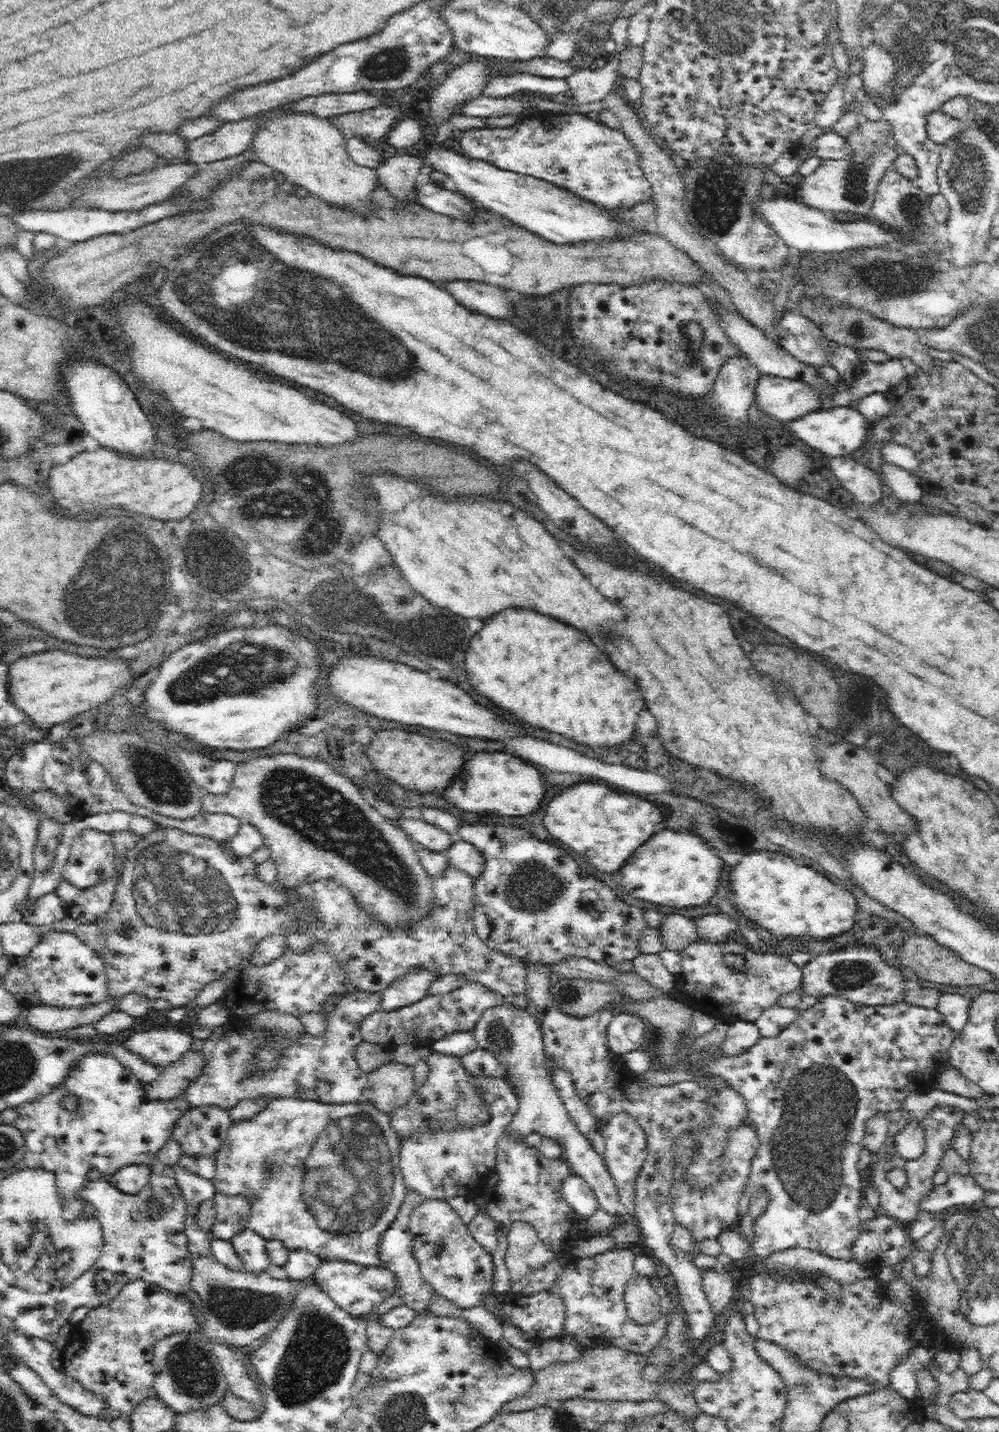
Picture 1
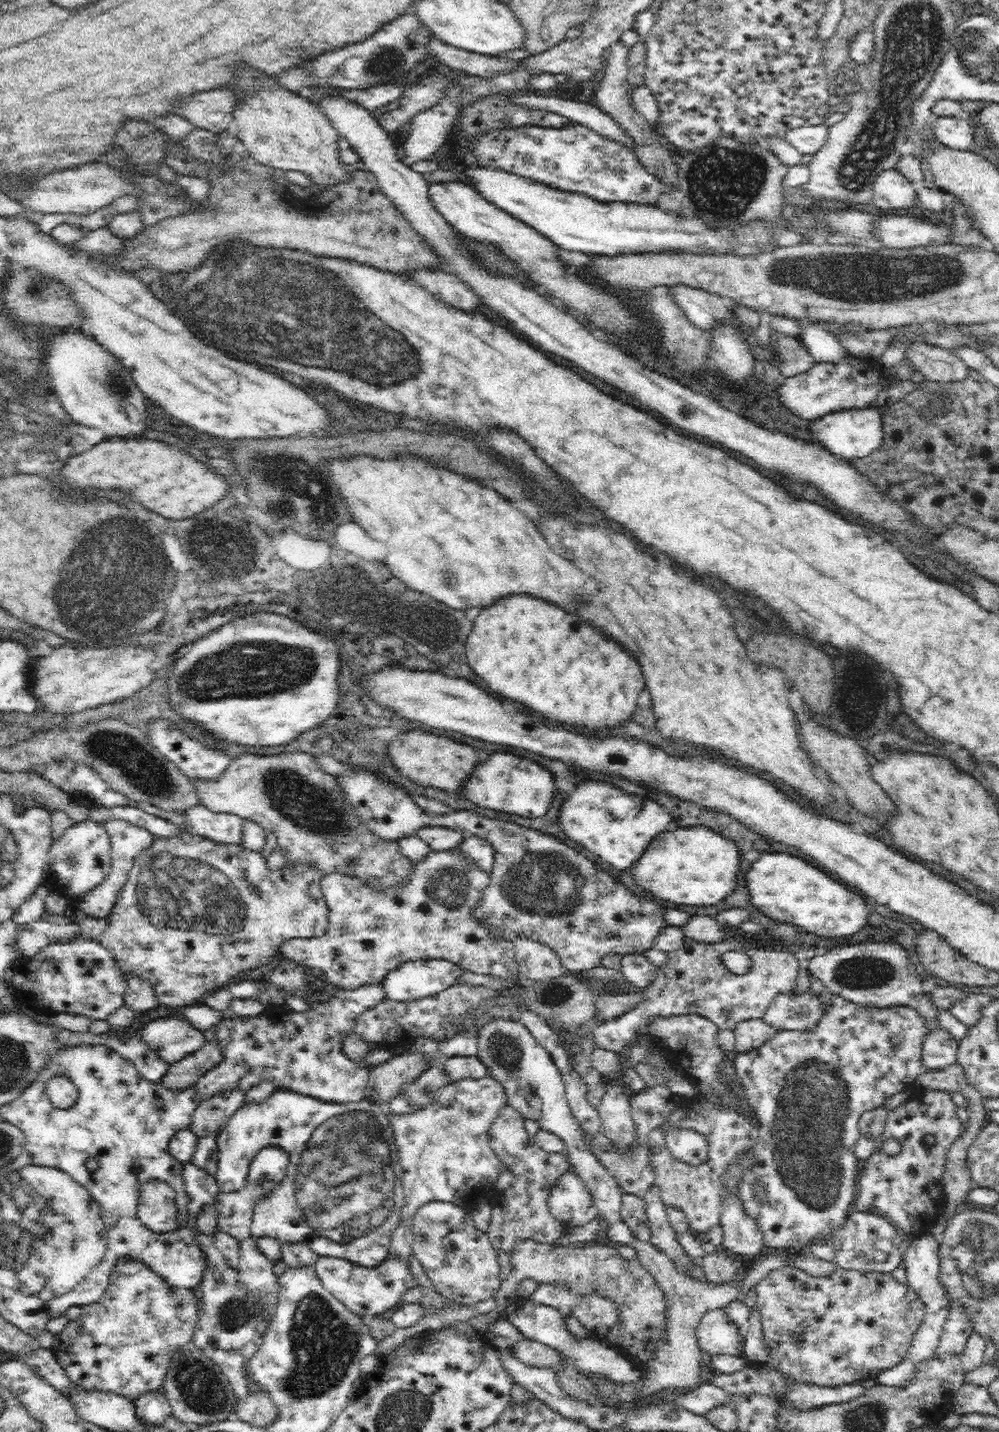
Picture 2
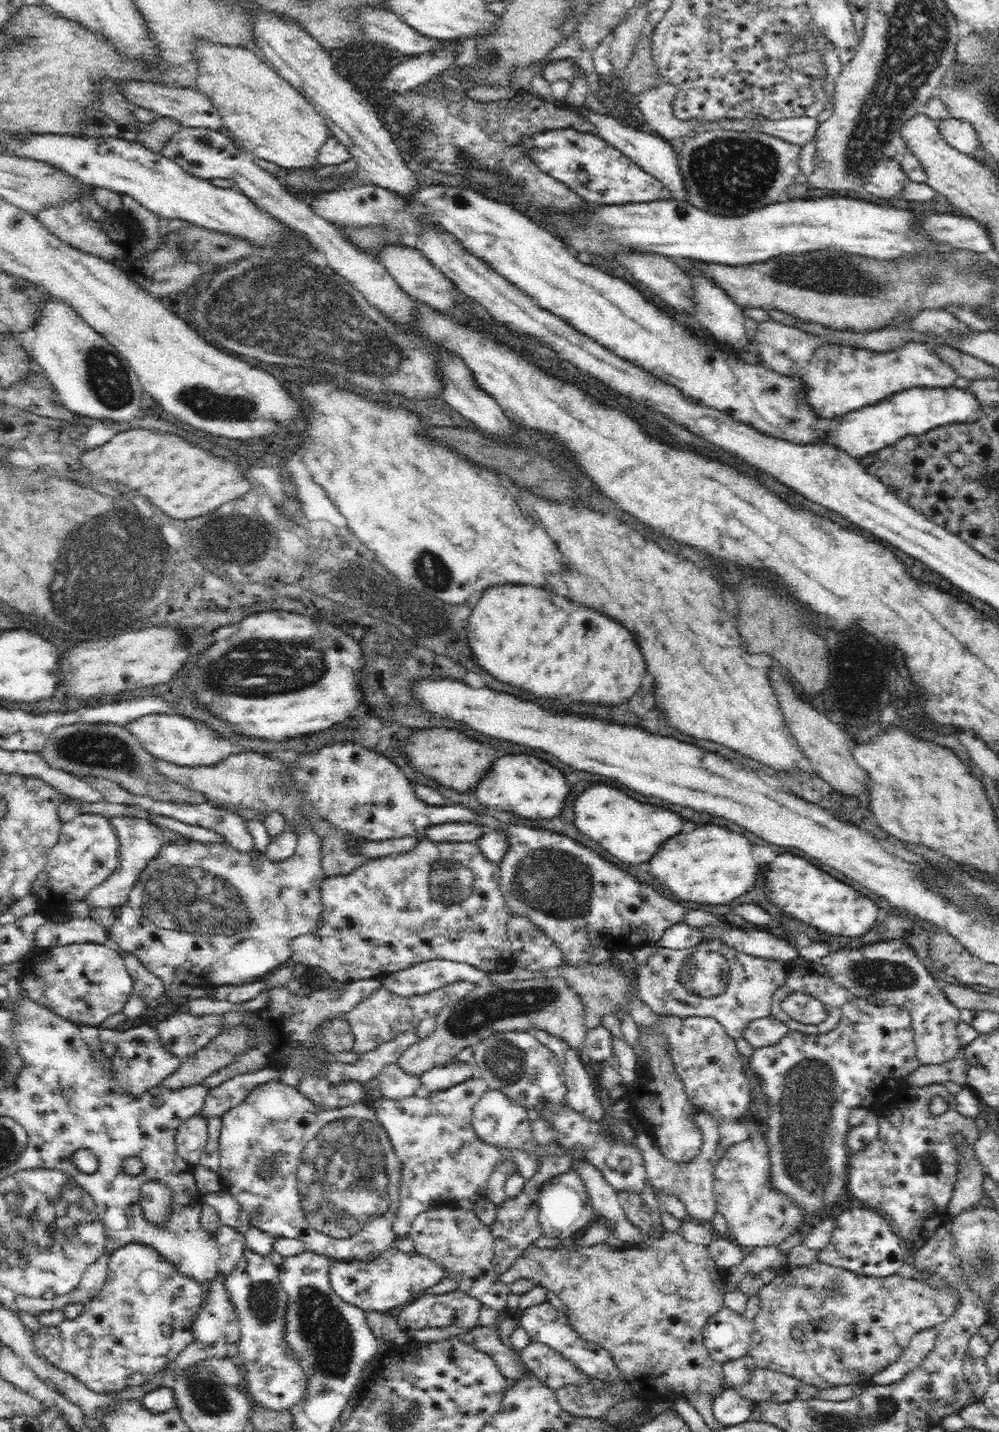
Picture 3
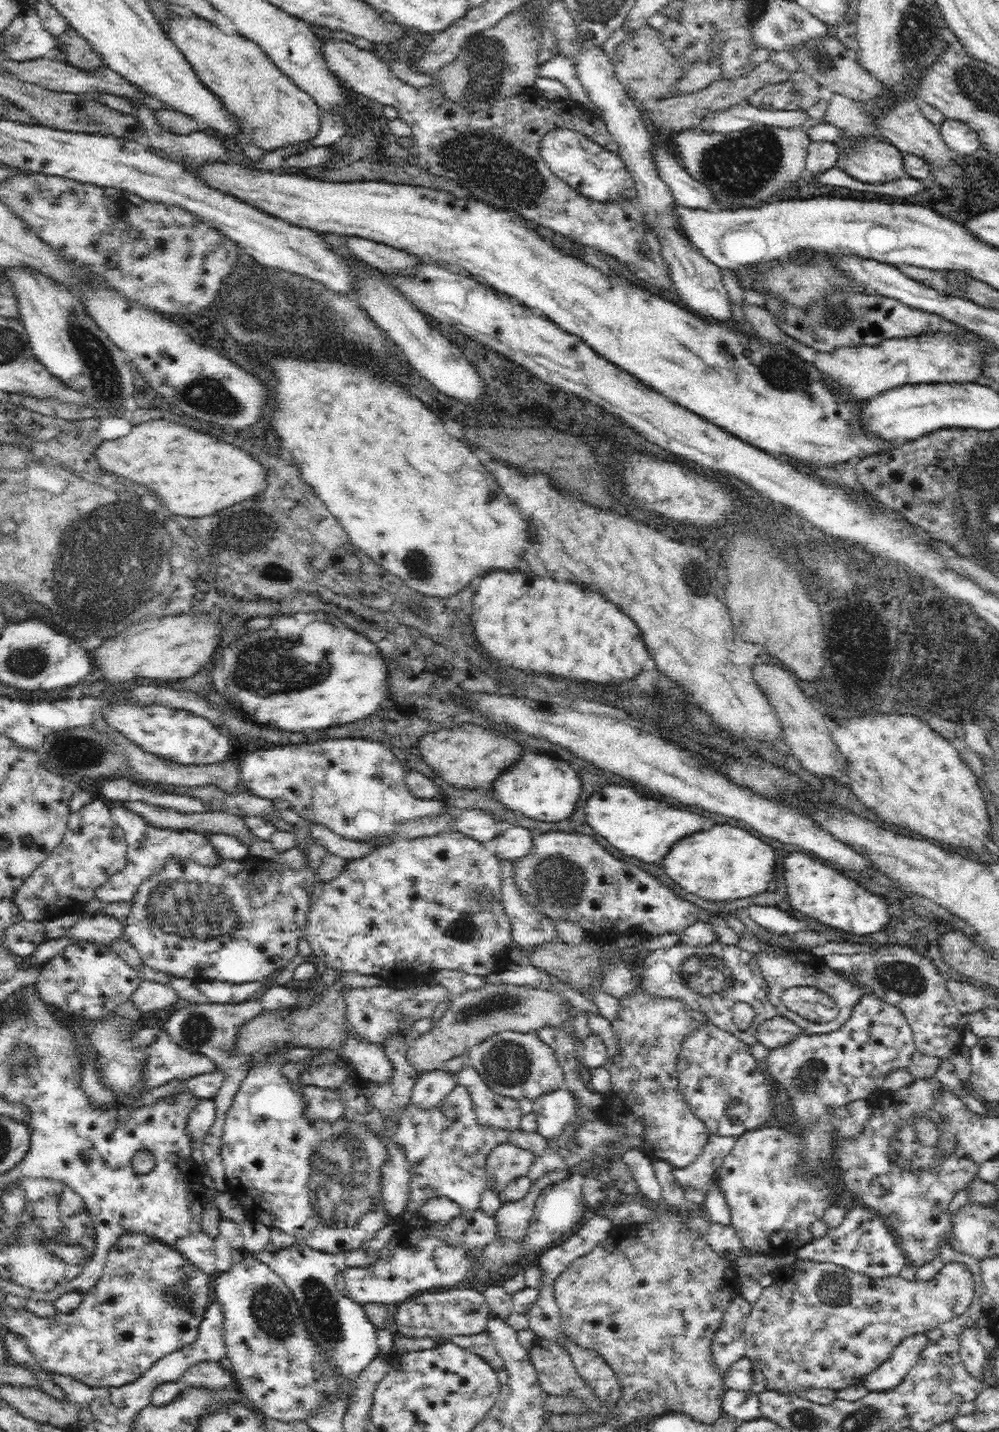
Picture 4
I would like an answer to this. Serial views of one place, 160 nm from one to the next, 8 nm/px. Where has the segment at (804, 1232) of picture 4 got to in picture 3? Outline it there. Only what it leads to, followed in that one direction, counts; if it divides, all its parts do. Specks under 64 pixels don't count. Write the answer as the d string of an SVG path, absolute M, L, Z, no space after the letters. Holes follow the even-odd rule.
M760 1131L751 1139L732 1145L715 1166L713 1195L717 1212L728 1225L726 1239L740 1248L774 1247L796 1232L800 1225L796 1205L788 1205L780 1193L766 1185L768 1166L768 1145Z

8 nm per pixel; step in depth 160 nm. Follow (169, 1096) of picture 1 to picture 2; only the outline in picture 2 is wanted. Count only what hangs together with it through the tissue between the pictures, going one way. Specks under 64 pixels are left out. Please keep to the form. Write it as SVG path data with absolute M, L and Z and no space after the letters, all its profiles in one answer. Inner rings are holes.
M205 1041L198 1050L168 1066L166 1074L158 1082L169 1092L186 1090L194 1086L198 1079L218 1062L220 1049L216 1047L216 1041Z

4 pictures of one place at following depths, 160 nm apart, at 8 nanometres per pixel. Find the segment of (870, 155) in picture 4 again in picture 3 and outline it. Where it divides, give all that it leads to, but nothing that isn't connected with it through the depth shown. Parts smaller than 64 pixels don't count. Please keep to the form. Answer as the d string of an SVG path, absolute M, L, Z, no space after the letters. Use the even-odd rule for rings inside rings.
M894 159L879 162L871 172L865 189L868 194L874 194L884 200L892 200L898 196L905 196L908 175L904 174L902 167Z

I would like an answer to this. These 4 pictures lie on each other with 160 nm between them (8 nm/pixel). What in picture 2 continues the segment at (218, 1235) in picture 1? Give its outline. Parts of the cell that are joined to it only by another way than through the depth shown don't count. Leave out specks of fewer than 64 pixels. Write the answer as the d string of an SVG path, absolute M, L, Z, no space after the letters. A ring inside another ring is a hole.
M266 1147L250 1163L249 1173L246 1182L242 1184L240 1190L230 1193L218 1193L213 1203L217 1212L217 1230L241 1241L250 1236L250 1225L254 1208L261 1198L264 1198L272 1189L275 1189L286 1176L289 1165L288 1153L276 1147Z

